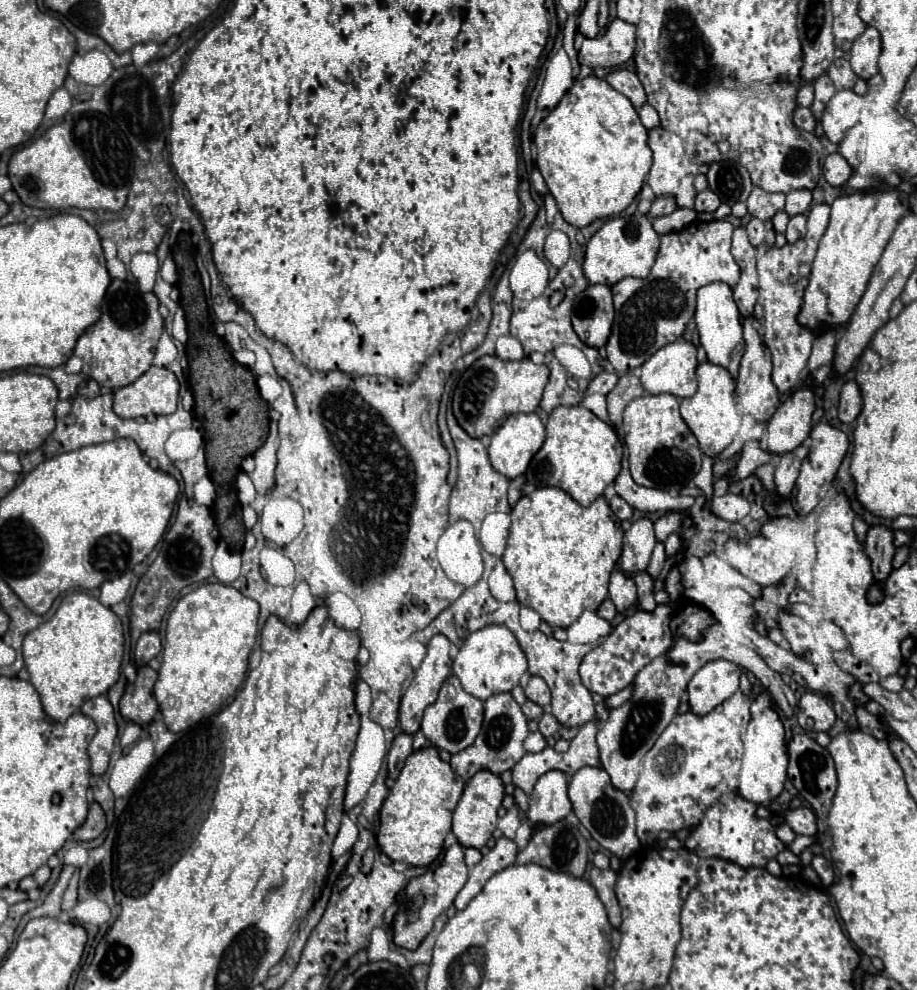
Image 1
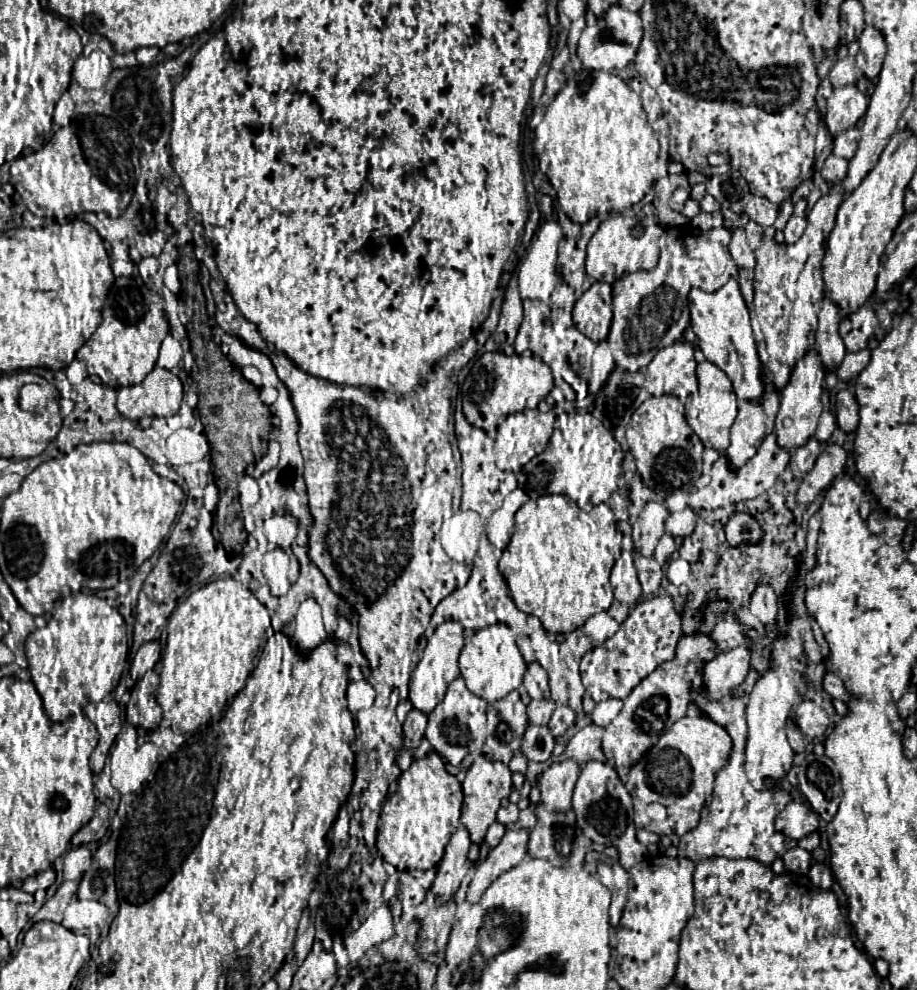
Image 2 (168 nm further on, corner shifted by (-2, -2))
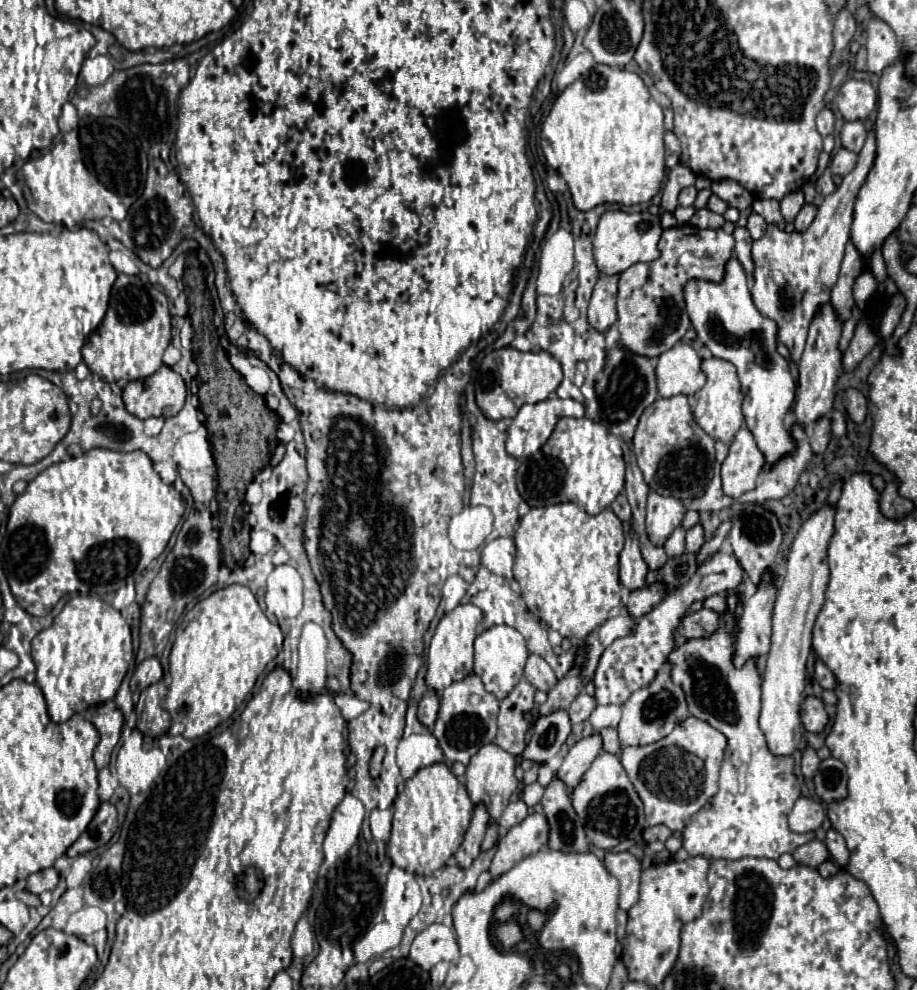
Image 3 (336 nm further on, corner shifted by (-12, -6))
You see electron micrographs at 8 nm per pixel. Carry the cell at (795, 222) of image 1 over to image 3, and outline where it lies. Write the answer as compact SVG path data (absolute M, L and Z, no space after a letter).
M803 205L803 209L799 211L799 215L797 215L797 219L795 219L795 231L805 231L807 227L809 227L809 223L813 223L813 219L815 219L815 213L817 213L817 207L815 205Z

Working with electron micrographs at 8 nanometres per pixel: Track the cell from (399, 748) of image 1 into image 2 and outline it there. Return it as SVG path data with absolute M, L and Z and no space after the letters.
M411 709L411 713L403 723L403 745L409 749L417 749L423 739L425 725L427 725L427 715L417 709Z

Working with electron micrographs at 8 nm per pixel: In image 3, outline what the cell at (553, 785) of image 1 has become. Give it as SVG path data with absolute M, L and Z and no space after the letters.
M599 735L585 737L569 749L567 757L563 759L561 769L557 771L557 777L567 785L569 793L575 791L577 783L581 783L581 775L585 775L585 771L591 767L593 759L599 753L601 753L601 737Z

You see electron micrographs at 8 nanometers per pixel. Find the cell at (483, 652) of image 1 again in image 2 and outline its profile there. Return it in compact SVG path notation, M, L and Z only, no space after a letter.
M493 623L475 631L471 637L467 637L459 655L459 669L467 689L491 703L519 689L523 675L527 671L527 663L521 657L513 631L503 623Z

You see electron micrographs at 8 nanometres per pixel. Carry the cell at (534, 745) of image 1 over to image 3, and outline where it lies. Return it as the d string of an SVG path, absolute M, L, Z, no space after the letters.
M555 711L547 717L539 717L535 721L533 737L527 743L521 757L535 763L547 763L551 757L559 753L569 733L571 733L571 723L565 711Z

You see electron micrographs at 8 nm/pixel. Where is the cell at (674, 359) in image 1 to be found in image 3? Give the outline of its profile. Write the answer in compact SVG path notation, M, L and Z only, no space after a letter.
M677 343L657 361L657 391L661 397L695 395L705 385L701 359L691 345Z

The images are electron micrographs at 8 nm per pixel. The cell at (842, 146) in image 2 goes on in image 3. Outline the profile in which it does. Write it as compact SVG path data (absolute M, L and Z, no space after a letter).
M851 121L851 123L845 123L843 129L841 129L841 143L845 149L853 151L853 153L859 153L865 139L867 139L867 129L861 121Z

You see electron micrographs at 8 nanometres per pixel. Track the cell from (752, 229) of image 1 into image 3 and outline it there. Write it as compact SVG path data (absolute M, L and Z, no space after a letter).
M751 213L749 215L747 229L749 229L749 233L751 233L753 239L761 239L761 235L765 235L765 227L767 227L767 223L765 223L763 217L759 217L757 213Z

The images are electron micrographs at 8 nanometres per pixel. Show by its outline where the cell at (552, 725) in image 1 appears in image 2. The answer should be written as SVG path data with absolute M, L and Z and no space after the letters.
M561 705L561 707L557 707L555 713L551 715L549 727L551 727L551 731L553 731L555 737L561 737L561 735L565 735L567 729L573 727L573 721L575 721L575 711L573 711L573 707Z

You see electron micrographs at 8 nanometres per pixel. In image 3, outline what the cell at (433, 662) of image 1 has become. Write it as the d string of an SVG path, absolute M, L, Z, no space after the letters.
M471 603L455 607L449 615L445 615L439 621L435 635L433 635L433 641L429 645L427 675L425 675L427 687L431 691L437 691L437 695L441 695L441 691L447 685L451 685L453 681L465 679L473 671L473 641L475 641L477 631L479 631L479 621L481 621L481 609L477 609Z

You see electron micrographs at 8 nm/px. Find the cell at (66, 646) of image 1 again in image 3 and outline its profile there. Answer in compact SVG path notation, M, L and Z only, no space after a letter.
M89 595L67 601L63 611L55 617L53 625L35 635L31 647L33 647L31 655L37 667L37 685L41 687L45 695L49 717L55 723L65 723L67 719L75 715L75 711L81 711L85 705L113 699L133 661L129 623L121 617L121 613L115 607L111 607L109 603L101 599L89 597Z

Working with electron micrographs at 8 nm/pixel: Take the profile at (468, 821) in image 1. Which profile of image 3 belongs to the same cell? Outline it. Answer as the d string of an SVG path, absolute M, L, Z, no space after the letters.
M495 743L481 747L479 753L473 755L471 763L467 765L467 773L465 773L467 793L475 805L485 805L485 809L489 811L489 817L491 817L489 825L499 821L503 809L507 807L507 803L511 801L511 795L517 789L517 779L515 779L513 771L515 771L515 757L509 755L507 751L503 751L501 747L497 747Z

